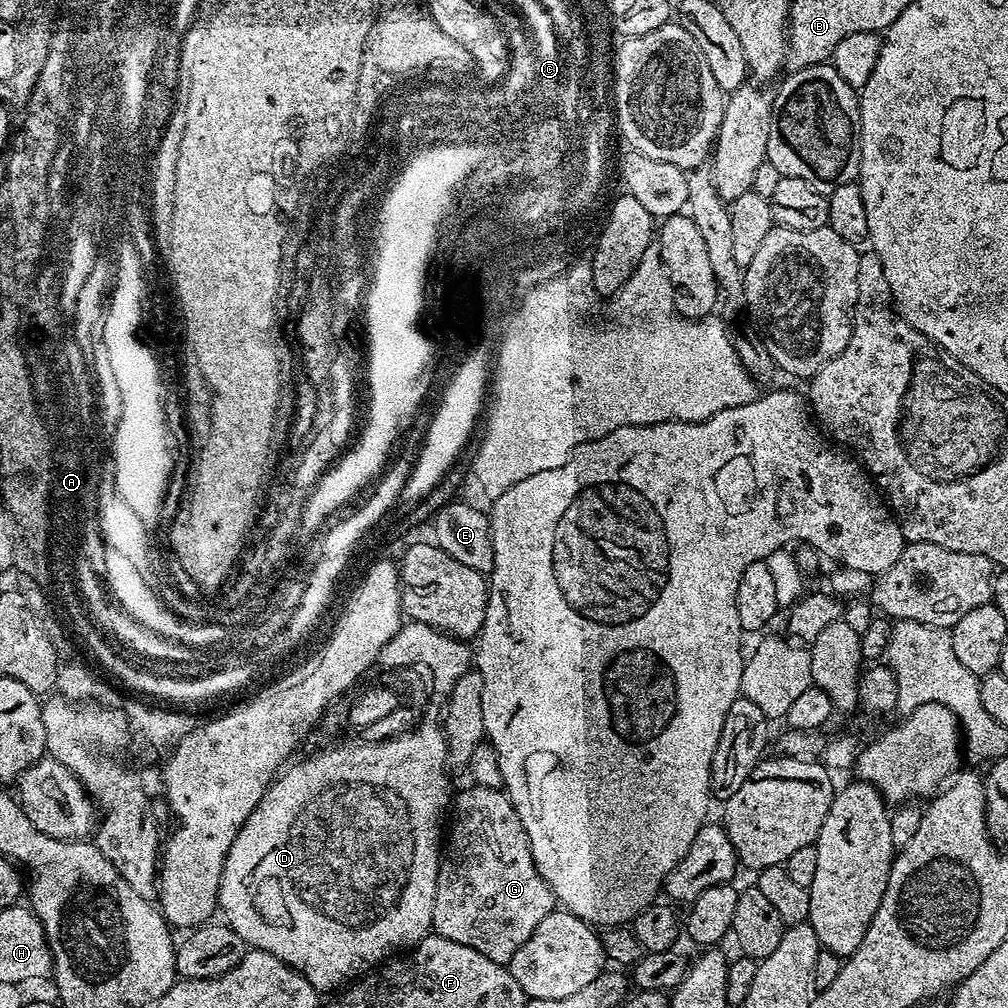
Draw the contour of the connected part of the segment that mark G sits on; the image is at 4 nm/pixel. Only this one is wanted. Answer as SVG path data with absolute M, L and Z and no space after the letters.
M477 784L467 787L455 793L450 808L450 827L434 894L432 932L471 946L478 954L506 966L518 946L534 934L538 922L554 910L554 897L534 866L526 826L522 826L508 793Z

